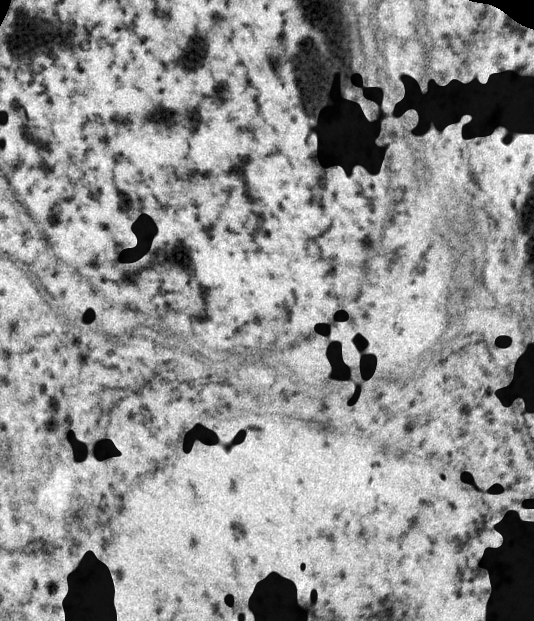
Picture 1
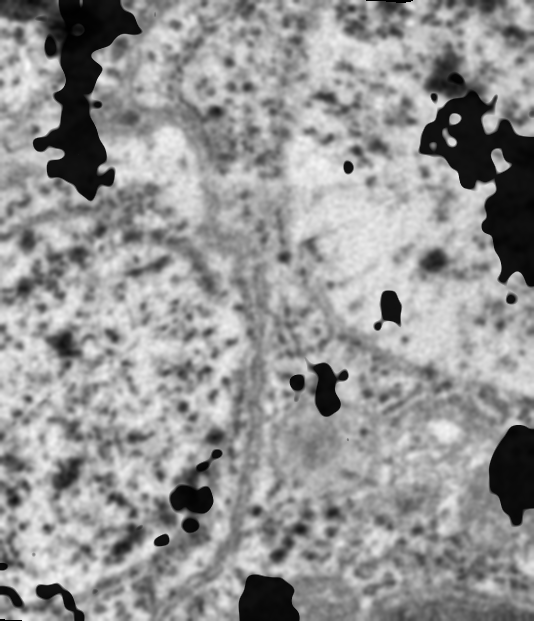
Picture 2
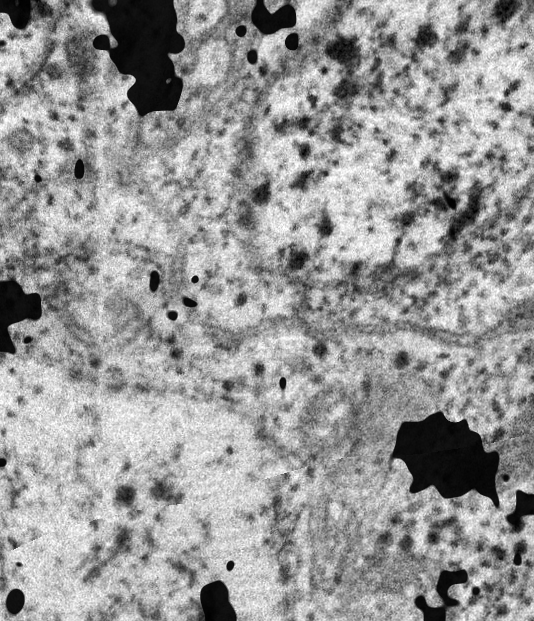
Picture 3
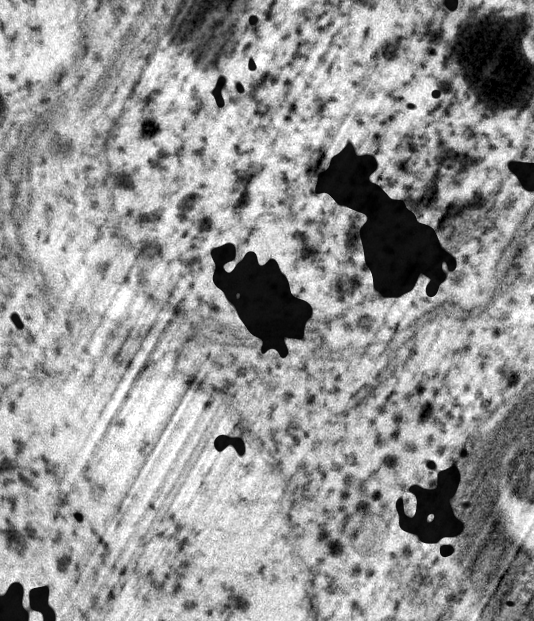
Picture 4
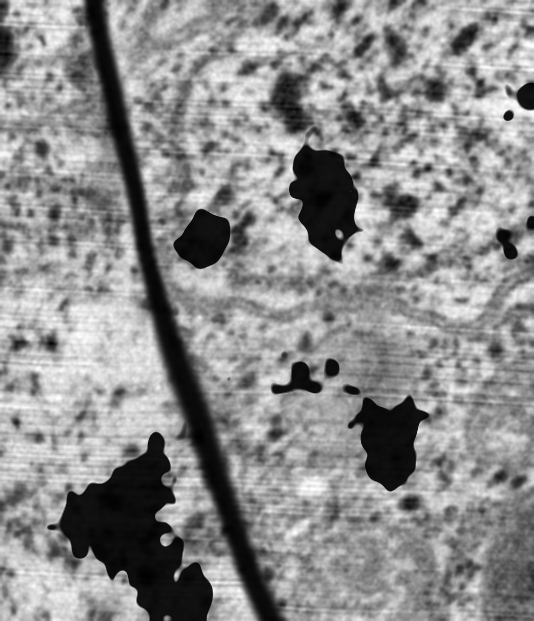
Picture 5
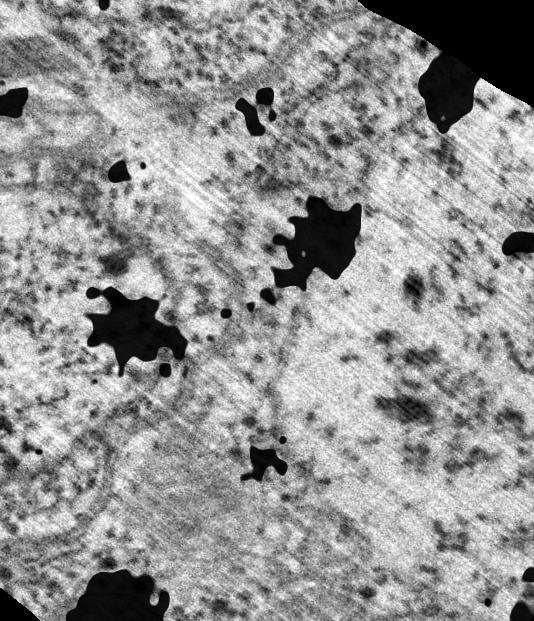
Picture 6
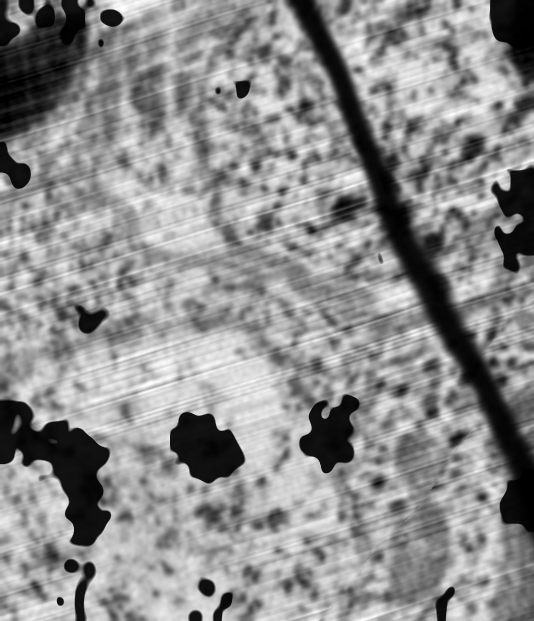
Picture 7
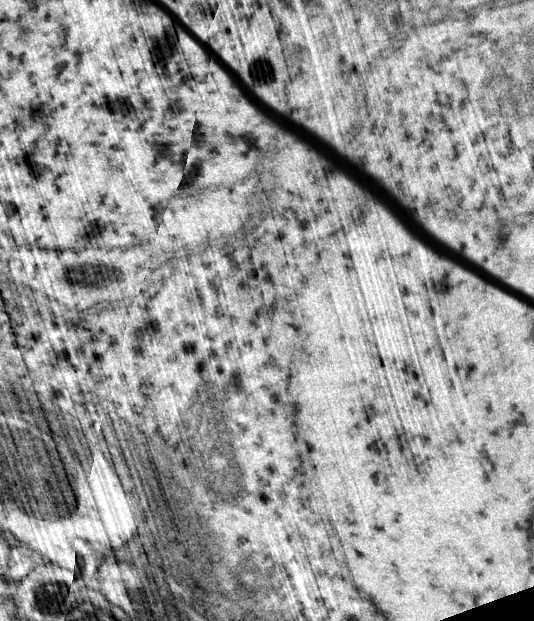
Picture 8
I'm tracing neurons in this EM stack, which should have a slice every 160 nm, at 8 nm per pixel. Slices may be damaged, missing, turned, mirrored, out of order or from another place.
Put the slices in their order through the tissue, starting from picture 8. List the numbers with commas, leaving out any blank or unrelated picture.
8, 7, 4, 1, 2, 5, 6, 3

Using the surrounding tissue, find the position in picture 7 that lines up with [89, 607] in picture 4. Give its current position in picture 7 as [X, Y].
[151, 553]

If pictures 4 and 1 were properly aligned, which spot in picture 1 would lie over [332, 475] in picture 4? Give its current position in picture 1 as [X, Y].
[98, 474]

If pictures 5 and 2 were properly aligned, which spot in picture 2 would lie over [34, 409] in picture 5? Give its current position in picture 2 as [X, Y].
[406, 135]

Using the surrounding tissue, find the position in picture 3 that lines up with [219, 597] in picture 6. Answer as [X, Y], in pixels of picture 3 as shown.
[408, 500]

